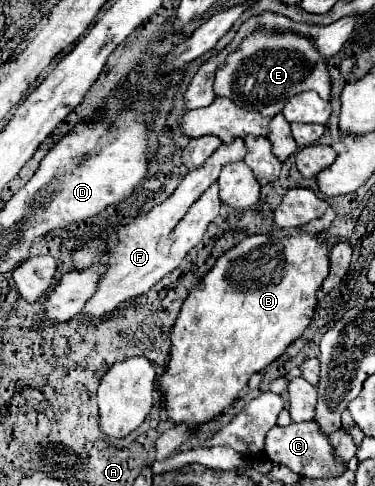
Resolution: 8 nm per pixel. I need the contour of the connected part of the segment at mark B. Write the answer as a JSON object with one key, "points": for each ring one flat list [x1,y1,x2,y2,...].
{"points":[[300,230,298,234,292,234,292,236,284,236,282,240,268,237,264,234,252,235,244,238,240,244,236,244,234,248,230,248,228,252,224,252,216,264,208,270,208,274,198,282,196,288,190,290,188,298,184,300,182,304,182,310,176,318,176,324,172,328,172,334,170,334,170,340,172,340,172,352,170,352,170,364,166,366,166,372,162,374,160,378,160,392,164,394,166,398,166,412,168,412,168,418,176,424,188,424,190,428,194,426,200,426,204,422,210,422,214,420,216,416,220,416,238,396,238,392,242,388,246,388,246,380,260,372,262,368,266,368,272,360,276,360,296,338,302,336,304,328,310,324,312,316,314,316,314,310,316,310,316,292,320,290,324,278,328,276,328,268,330,268,330,248,328,248,328,242,326,238,320,238,318,234,310,234,306,230]]}

